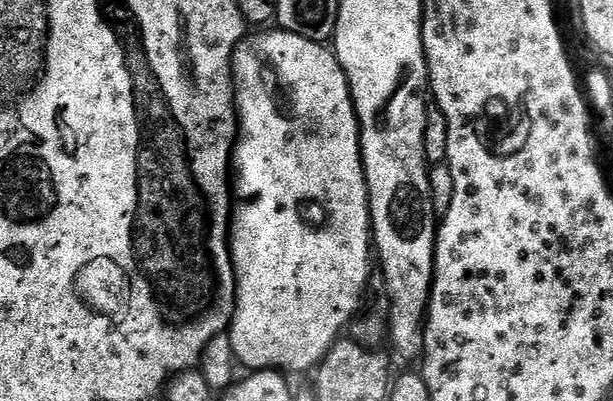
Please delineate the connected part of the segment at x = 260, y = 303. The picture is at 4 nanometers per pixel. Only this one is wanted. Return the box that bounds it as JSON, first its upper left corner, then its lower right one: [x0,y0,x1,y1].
[227,29,371,373]

